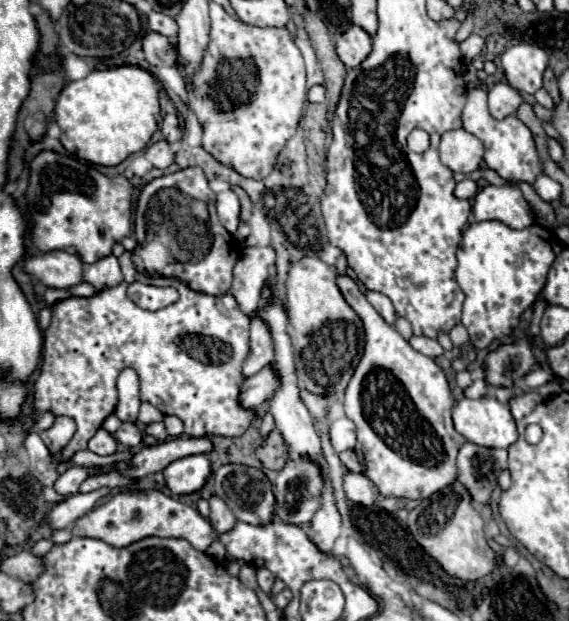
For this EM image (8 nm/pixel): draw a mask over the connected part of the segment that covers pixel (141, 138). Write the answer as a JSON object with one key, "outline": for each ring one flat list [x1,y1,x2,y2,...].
{"outline":[[134,65,92,71,88,77,68,83,54,107,64,149,104,167,120,165,128,155,142,151,158,129,158,113,158,83,146,69]]}

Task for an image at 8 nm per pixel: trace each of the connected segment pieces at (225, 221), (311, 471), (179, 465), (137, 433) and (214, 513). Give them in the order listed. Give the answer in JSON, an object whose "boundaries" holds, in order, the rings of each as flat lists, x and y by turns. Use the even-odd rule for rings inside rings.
{"boundaries":[[[222,191,218,193,218,199,216,199,216,209,218,209,218,219,220,223,226,227,228,233,236,233,238,229,238,215,240,215,240,203,238,203,238,197,234,191]],[[310,457,290,459,284,469,278,473,274,483,274,495,276,495,276,519,282,523,294,523,304,525,308,523,314,513,320,507,320,497,324,491,324,473,322,467,312,461]],[[190,455,188,459,178,459,176,463,170,463,162,473,166,477,166,483,168,483,168,489,172,495,190,495,204,487,206,479,210,475,210,461,206,455]],[[122,423,122,427,116,431,114,435,122,445,126,447,136,447,142,443,142,437,144,437,144,431,142,427,138,429,136,423]],[[212,495,210,497,210,523,212,523,212,527,218,531,218,533,226,533,226,531,230,531,234,525,236,525,236,517,234,517,234,513,230,511,230,507,220,499,220,497,216,497,216,495]]]}

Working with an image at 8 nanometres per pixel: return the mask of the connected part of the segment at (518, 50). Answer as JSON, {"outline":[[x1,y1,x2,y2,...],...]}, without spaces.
{"outline":[[518,43,502,53,502,67,506,79,522,93,536,93,542,87,542,75,546,65,548,55,538,45]]}

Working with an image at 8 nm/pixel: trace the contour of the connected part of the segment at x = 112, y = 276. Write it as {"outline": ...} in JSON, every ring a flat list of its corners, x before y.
{"outline":[[108,255,92,265,84,265,84,281,94,285,96,291,116,287,122,283,122,271,118,267,118,259,114,255]]}

